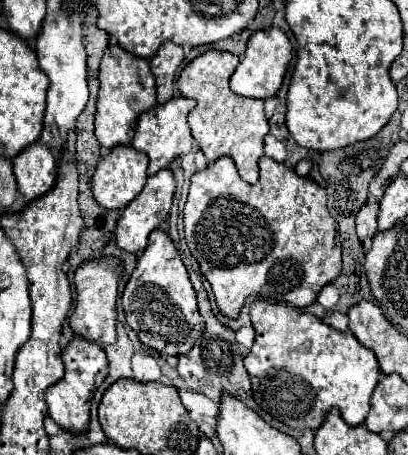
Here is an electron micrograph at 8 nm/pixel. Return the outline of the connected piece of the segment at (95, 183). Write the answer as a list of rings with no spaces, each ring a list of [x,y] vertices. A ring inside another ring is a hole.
[[[116,147],[110,151],[110,155],[102,157],[96,173],[92,177],[92,193],[96,203],[100,203],[106,209],[124,209],[136,195],[140,195],[142,187],[146,185],[146,169],[148,169],[148,157],[144,153],[138,153],[132,147]]]

